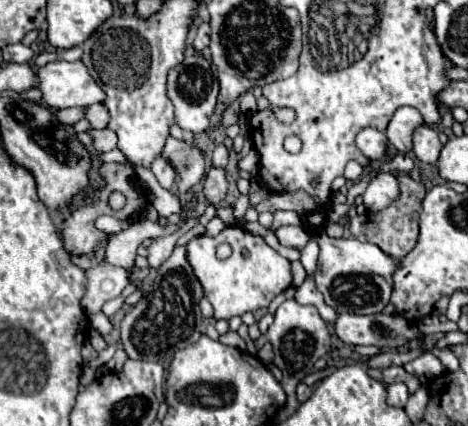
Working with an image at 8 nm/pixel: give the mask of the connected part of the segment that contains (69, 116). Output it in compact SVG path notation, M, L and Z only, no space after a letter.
M74 107L74 109L60 109L60 111L56 111L56 115L58 115L58 121L66 123L66 125L72 125L72 123L76 123L76 121L80 121L84 117L82 109L78 109L78 107Z

